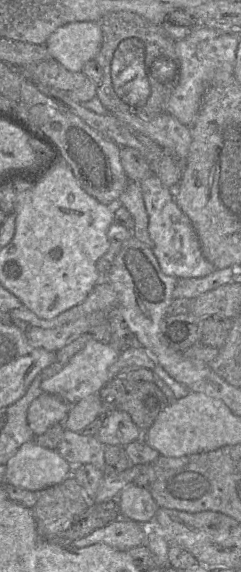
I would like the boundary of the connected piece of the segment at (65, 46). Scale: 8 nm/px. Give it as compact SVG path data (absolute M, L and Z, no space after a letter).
M76 21L57 28L45 45L51 56L66 69L79 72L84 64L98 55L102 30L96 22Z

